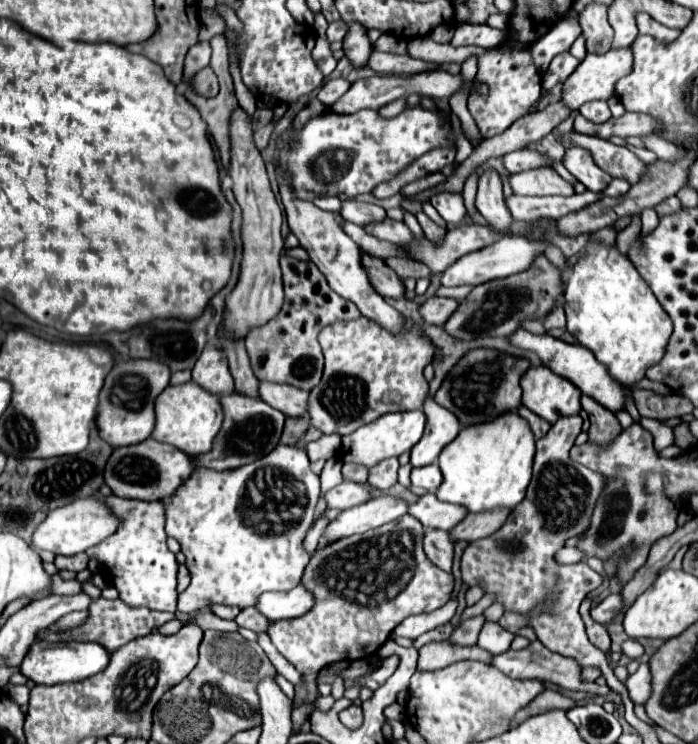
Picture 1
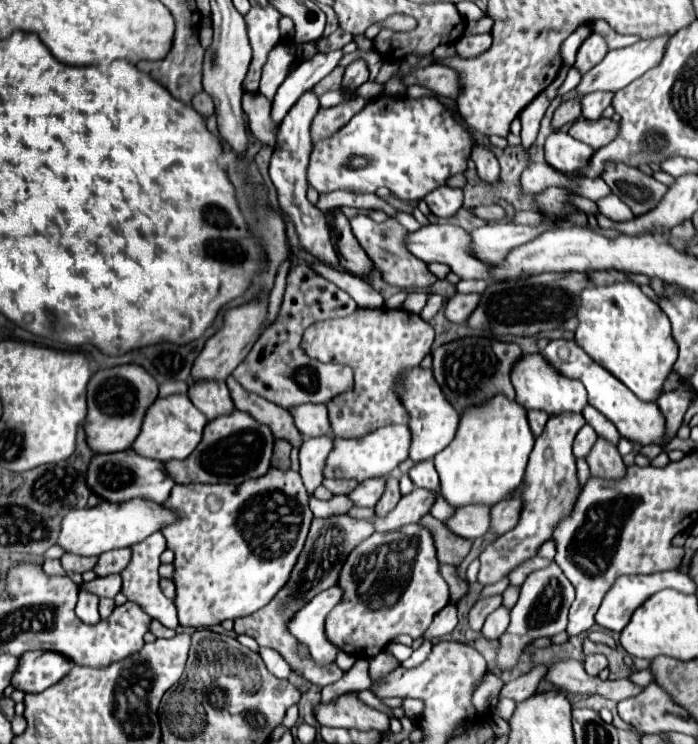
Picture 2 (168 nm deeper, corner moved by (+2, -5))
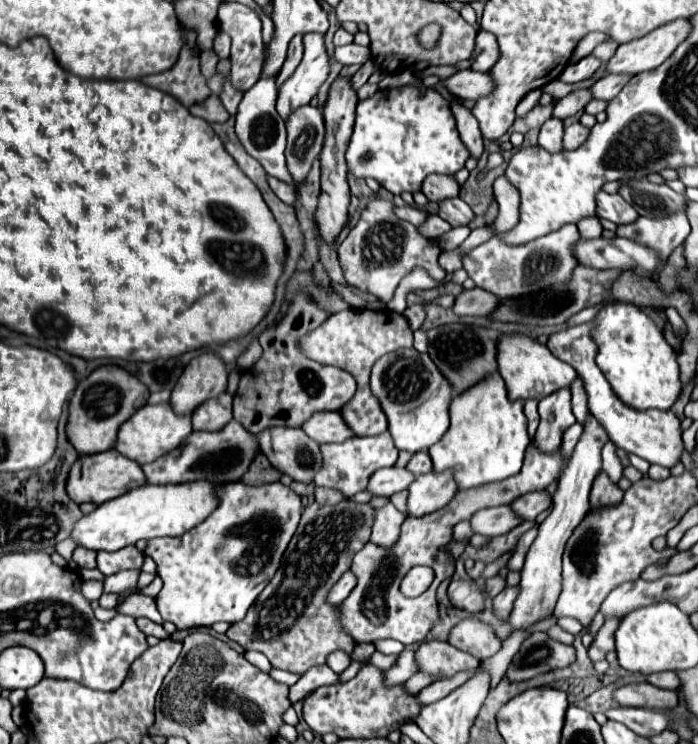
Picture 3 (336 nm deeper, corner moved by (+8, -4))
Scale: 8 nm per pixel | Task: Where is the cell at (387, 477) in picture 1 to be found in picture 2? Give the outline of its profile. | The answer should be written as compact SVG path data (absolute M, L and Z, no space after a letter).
M388 478L388 488L386 488L382 500L376 504L376 514L378 516L386 516L386 512L390 512L400 498L402 498L402 494L398 490L398 480L396 478Z

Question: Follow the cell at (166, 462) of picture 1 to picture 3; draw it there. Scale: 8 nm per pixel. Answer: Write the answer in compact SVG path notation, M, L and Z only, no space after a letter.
M112 449L112 451L104 451L104 453L78 457L78 461L72 465L72 471L68 477L68 495L72 495L72 499L76 499L76 503L92 501L92 503L100 505L100 503L106 503L110 499L124 495L126 491L142 487L142 485L148 485L142 465L120 455L116 449Z

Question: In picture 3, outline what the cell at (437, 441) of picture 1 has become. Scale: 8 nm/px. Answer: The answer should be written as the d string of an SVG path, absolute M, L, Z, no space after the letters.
M400 349L380 357L372 367L370 387L388 417L388 429L400 451L428 451L448 431L452 389L440 371L436 371L436 365L428 355L422 355L416 349Z

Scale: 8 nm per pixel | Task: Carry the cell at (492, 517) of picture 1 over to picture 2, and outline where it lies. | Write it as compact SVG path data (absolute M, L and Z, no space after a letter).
M518 496L510 500L500 500L498 504L494 504L492 530L496 534L504 534L510 528L514 528L514 524L518 524L518 512L522 512L522 500L518 500Z

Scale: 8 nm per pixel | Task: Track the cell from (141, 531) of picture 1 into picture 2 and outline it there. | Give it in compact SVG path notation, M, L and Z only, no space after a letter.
M154 532L152 536L148 536L146 540L138 542L132 546L132 560L128 564L126 570L122 570L122 594L130 600L136 602L138 606L142 606L142 610L162 622L166 628L176 628L178 626L178 616L176 616L176 606L170 598L166 598L160 590L160 574L158 574L158 566L160 566L160 554L166 550L166 538L162 532Z

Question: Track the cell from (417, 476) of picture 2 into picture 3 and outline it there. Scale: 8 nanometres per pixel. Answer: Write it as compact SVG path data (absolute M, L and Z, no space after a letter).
M420 451L420 453L412 455L412 459L410 459L410 463L406 465L406 469L408 469L412 475L424 475L424 473L434 471L434 469L432 469L432 459L430 459L430 455L428 455L426 451Z

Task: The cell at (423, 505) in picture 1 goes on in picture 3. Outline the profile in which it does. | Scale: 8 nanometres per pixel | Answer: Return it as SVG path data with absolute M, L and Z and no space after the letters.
M508 505L480 509L470 519L472 531L478 535L486 535L486 537L502 535L502 533L510 531L512 527L516 527L520 521L522 519L516 519L516 515L512 517L512 511L508 511Z

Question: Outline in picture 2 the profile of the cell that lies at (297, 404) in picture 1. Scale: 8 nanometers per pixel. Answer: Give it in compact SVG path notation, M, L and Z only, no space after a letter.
M302 404L292 408L290 414L294 416L294 424L302 432L302 436L314 438L330 434L328 408L324 404Z

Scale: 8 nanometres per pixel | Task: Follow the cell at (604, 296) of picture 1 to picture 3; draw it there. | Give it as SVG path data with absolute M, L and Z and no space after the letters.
M604 301L592 319L592 339L598 345L596 365L604 371L614 393L634 409L670 409L682 389L676 351L666 343L660 327L634 303Z

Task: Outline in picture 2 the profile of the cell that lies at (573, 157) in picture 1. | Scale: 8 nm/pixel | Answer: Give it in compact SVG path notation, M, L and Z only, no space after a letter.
M554 130L544 144L546 162L552 168L568 174L584 168L592 152L594 150L590 146L574 140L568 132L562 132L562 130Z

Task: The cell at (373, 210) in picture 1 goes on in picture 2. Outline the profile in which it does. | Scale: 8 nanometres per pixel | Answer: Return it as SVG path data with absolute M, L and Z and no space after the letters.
M360 214L356 218L350 220L352 224L352 232L358 240L358 244L364 248L364 252L368 254L368 258L372 260L374 264L374 270L380 272L382 280L390 286L396 286L396 288L402 288L402 290L424 290L424 288L430 288L438 278L428 270L428 264L418 260L414 254L408 252L404 240L408 236L408 230L394 220L392 224L392 218L388 218L386 222L382 224L376 224L374 220L370 220L368 216Z

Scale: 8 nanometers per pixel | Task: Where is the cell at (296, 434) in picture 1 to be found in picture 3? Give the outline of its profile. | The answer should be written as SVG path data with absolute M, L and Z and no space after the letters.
M264 453L256 457L256 463L252 463L252 471L244 477L244 483L248 485L262 485L262 483L274 483L282 477L282 473L268 461Z

